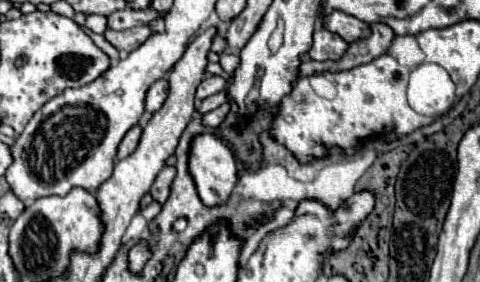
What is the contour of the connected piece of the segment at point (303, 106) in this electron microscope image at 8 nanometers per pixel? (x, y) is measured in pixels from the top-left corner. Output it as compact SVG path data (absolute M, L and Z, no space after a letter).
M387 52L373 62L355 66L351 70L321 72L321 76L331 80L337 88L337 96L331 100L311 92L309 78L299 78L293 82L293 90L281 98L271 120L269 134L277 144L283 144L299 164L327 158L329 150L333 148L339 148L345 154L355 154L373 138L393 142L397 138L409 136L417 128L433 124L433 120L425 120L407 102L407 84L411 72L413 68L401 66Z

